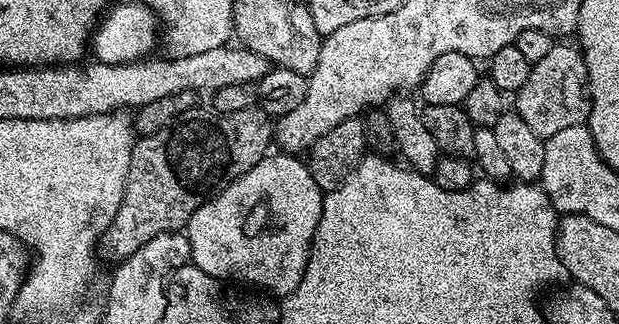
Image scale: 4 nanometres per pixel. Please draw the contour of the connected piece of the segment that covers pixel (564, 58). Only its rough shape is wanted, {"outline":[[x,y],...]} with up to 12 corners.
{"outline":[[578,46],[531,64],[514,110],[546,137],[591,111]]}

